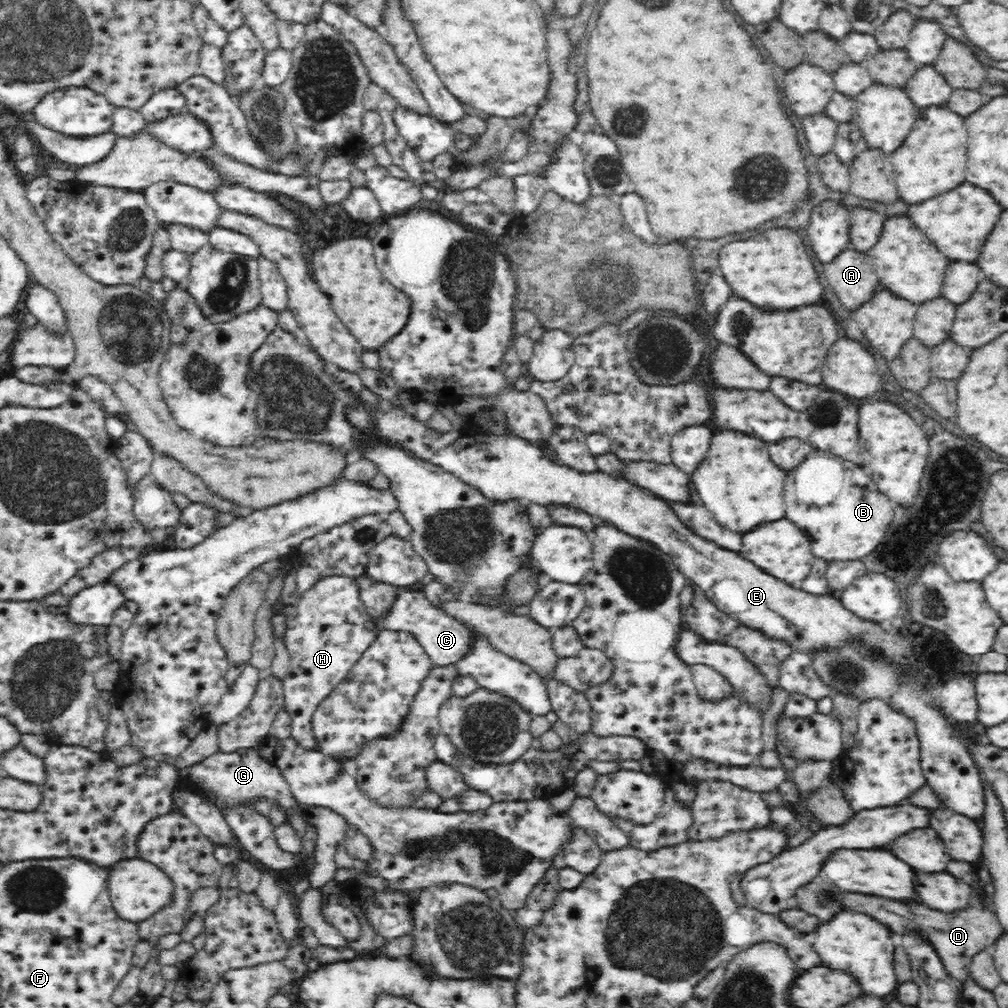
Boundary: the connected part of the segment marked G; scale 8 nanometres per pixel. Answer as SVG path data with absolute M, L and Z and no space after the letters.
M241 748L233 753L218 750L204 760L194 763L191 767L179 769L179 775L196 784L209 798L213 798L215 802L219 802L225 808L253 806L256 800L266 798L272 806L282 808L287 820L290 820L300 810L304 812L306 808L305 804L294 798L280 771L269 762L265 762L255 750L250 748Z

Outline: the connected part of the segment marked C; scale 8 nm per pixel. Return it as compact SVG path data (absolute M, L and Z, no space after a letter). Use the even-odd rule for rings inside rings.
M401 589L394 604L390 606L388 614L374 622L380 628L412 632L420 645L426 649L430 659L434 661L434 666L446 666L462 660L474 648L474 640L476 640L474 631L453 616L446 614L440 607L436 607L422 590Z

